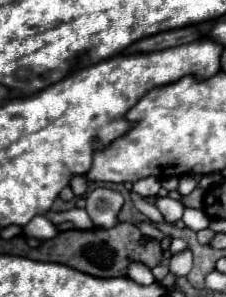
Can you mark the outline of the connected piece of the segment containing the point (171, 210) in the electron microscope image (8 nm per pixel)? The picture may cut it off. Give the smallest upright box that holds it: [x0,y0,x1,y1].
[155,197,185,223]

